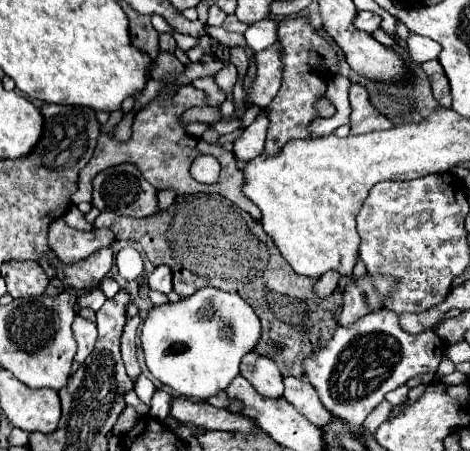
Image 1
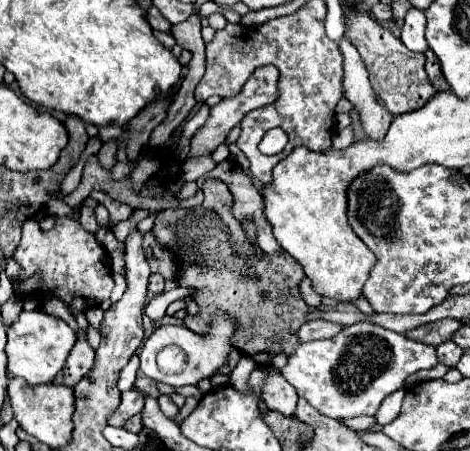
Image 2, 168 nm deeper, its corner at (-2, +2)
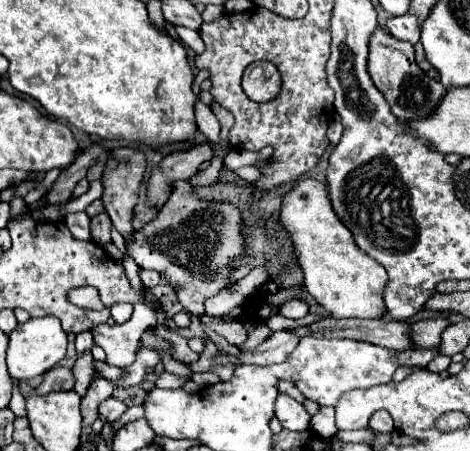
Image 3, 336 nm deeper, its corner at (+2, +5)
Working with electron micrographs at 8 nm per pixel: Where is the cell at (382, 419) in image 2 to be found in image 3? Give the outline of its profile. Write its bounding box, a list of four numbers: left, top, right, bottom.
[370,411,394,433]

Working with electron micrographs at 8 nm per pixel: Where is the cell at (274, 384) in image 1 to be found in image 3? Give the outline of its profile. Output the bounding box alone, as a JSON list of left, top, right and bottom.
[276,395,310,431]

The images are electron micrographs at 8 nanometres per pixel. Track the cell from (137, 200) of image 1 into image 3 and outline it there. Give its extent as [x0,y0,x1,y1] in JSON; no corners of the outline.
[90,213,110,243]

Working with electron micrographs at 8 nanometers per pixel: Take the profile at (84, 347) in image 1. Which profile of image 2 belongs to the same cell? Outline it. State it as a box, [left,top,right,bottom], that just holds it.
[64,338,94,386]

